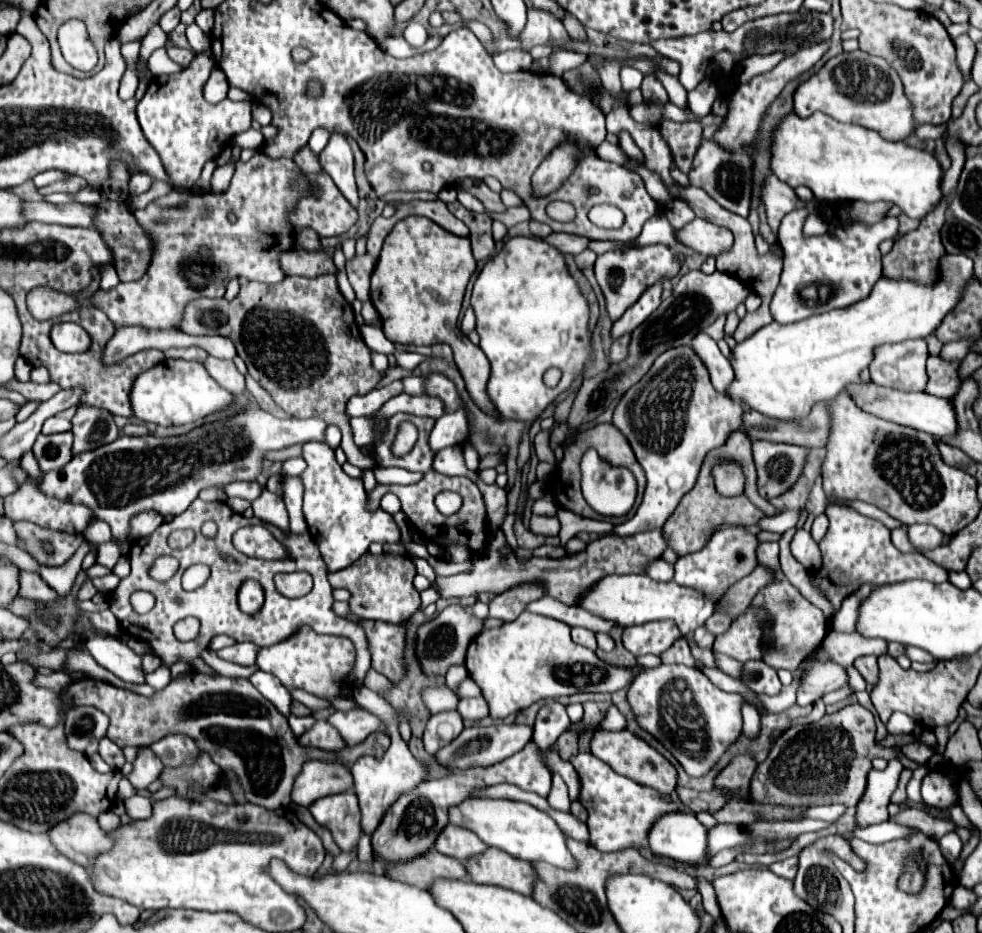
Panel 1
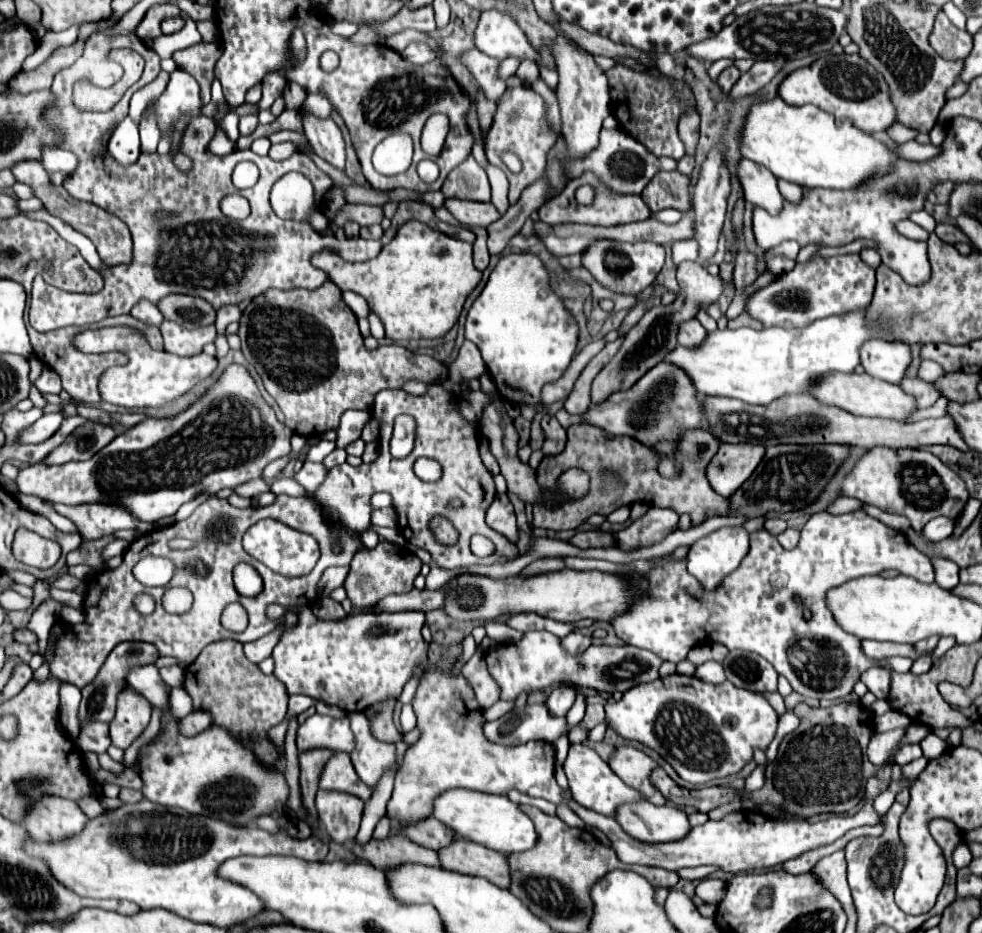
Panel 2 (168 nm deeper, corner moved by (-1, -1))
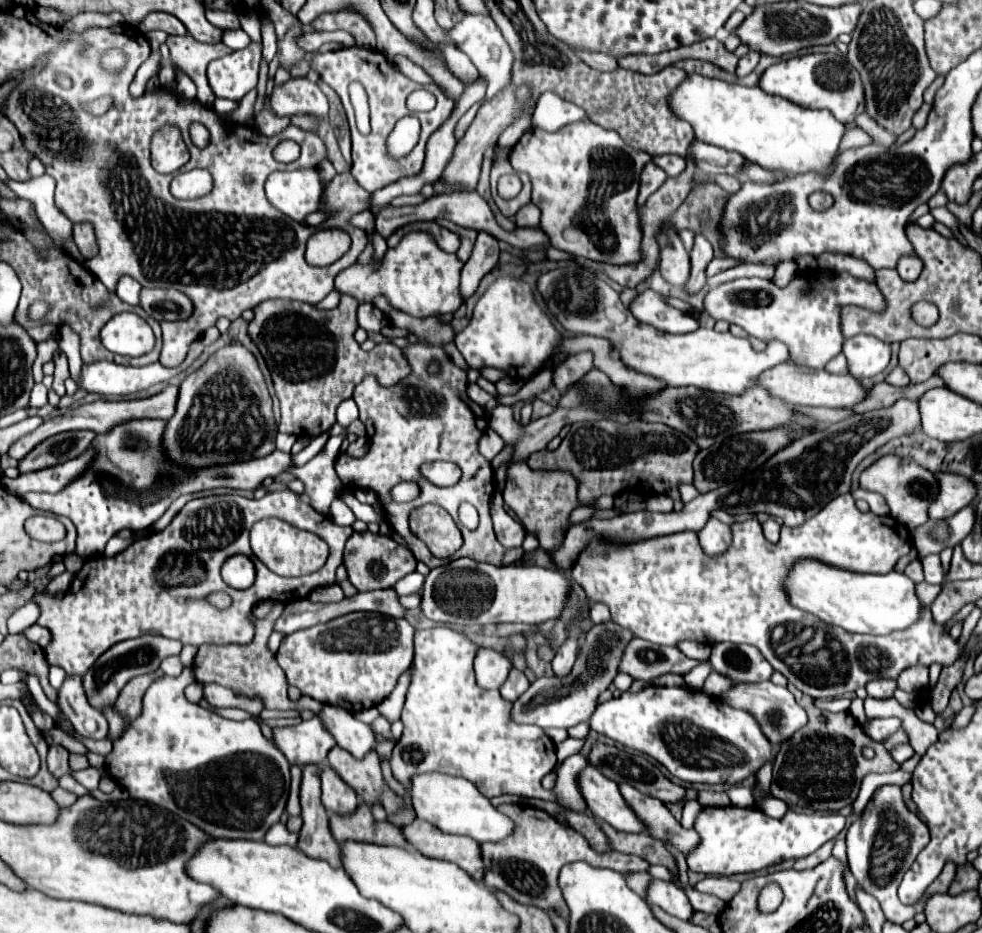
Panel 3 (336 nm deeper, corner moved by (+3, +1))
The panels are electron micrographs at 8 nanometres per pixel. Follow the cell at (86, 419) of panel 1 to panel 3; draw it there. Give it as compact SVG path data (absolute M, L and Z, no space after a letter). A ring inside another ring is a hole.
M67 431L67 433L53 435L41 441L19 461L19 471L21 473L39 471L39 469L47 469L51 465L59 465L63 461L75 459L89 449L89 443L93 439L95 439L93 431Z

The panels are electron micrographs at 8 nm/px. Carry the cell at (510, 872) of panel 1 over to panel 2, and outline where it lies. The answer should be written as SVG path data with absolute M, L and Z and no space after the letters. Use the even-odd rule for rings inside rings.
M457 839L447 849L439 851L439 859L443 861L443 867L449 871L473 877L485 877L487 881L503 889L509 889L511 885L507 855L487 849L479 843Z

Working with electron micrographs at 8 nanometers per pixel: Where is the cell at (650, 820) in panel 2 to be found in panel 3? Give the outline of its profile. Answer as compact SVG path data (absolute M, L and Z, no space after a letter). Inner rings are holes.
M585 767L579 773L579 791L587 803L587 809L605 823L627 833L645 833L643 823L635 817L629 805L623 801L615 781L607 779L595 767Z

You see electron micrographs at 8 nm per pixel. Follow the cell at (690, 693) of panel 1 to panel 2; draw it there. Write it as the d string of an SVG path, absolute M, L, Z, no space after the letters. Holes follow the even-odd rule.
M679 673L659 677L651 683L635 685L633 689L623 693L619 703L605 705L605 713L607 713L609 727L613 727L625 739L639 741L655 749L679 773L683 781L695 783L695 785L741 771L743 765L751 761L753 747L767 749L777 729L777 713L761 693L735 687L729 681L721 685L713 685L697 677L687 677Z

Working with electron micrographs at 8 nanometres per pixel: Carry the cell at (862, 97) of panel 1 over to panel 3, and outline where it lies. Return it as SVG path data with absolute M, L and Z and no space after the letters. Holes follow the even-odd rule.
M809 53L771 65L759 79L759 87L769 95L779 95L807 109L827 109L843 125L851 125L863 107L863 85L859 73L839 55Z

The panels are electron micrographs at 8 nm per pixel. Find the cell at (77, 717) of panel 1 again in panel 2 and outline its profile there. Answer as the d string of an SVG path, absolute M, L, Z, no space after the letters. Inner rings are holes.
M119 643L113 653L107 657L103 671L99 671L99 677L95 677L95 681L87 687L83 687L83 699L79 705L79 723L87 723L87 721L103 721L103 723L111 723L115 717L115 701L117 701L117 693L123 689L125 685L125 675L127 669L135 667L135 665L149 665L155 663L159 659L159 653L155 649L155 645L151 643Z

